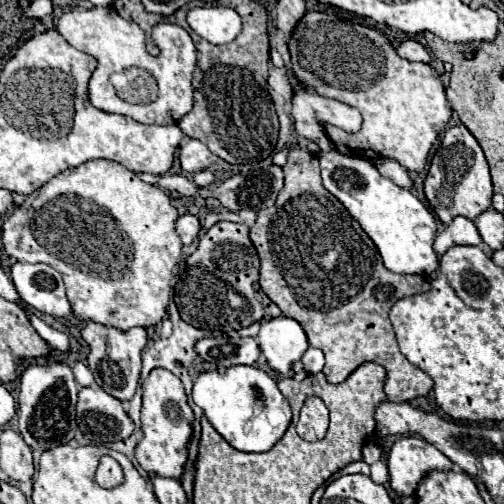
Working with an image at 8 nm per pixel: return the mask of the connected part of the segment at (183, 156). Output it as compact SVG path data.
M188 140L186 144L180 146L180 166L184 172L200 172L206 170L212 162L210 162L212 152L208 150L206 144L202 144L200 140Z

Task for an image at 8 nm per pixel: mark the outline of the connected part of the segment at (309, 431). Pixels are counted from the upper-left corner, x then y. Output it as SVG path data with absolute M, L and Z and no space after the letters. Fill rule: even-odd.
M308 396L302 410L300 410L300 420L296 426L300 438L308 442L322 440L326 430L328 430L328 408L318 396Z

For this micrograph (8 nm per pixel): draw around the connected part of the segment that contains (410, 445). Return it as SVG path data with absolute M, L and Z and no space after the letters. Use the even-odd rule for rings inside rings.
M402 436L388 452L390 486L398 496L412 496L418 482L432 470L448 472L452 470L452 462L422 438Z

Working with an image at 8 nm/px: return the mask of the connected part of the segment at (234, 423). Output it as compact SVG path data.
M232 366L224 374L202 372L194 382L192 400L202 408L214 430L240 452L268 452L292 420L290 406L278 390L276 380L254 366Z

